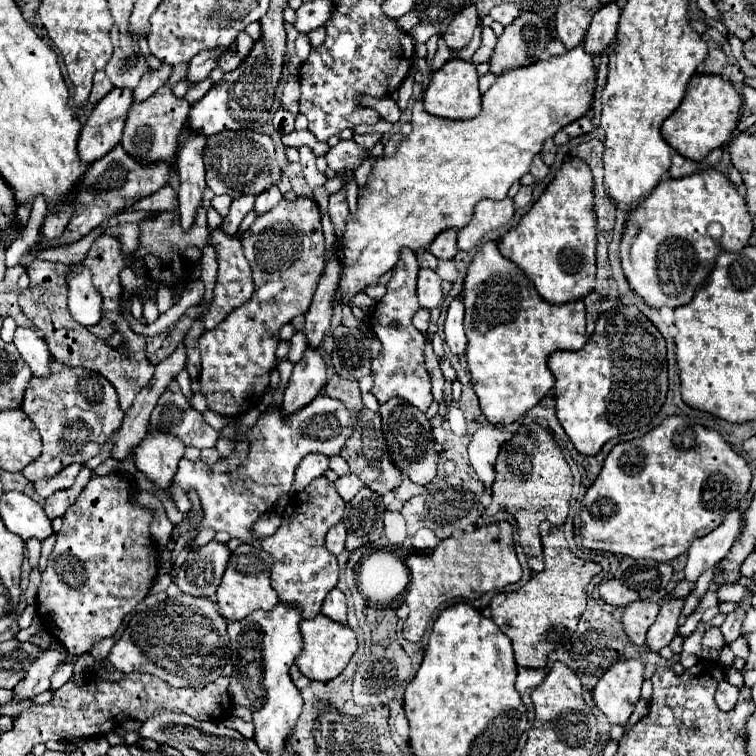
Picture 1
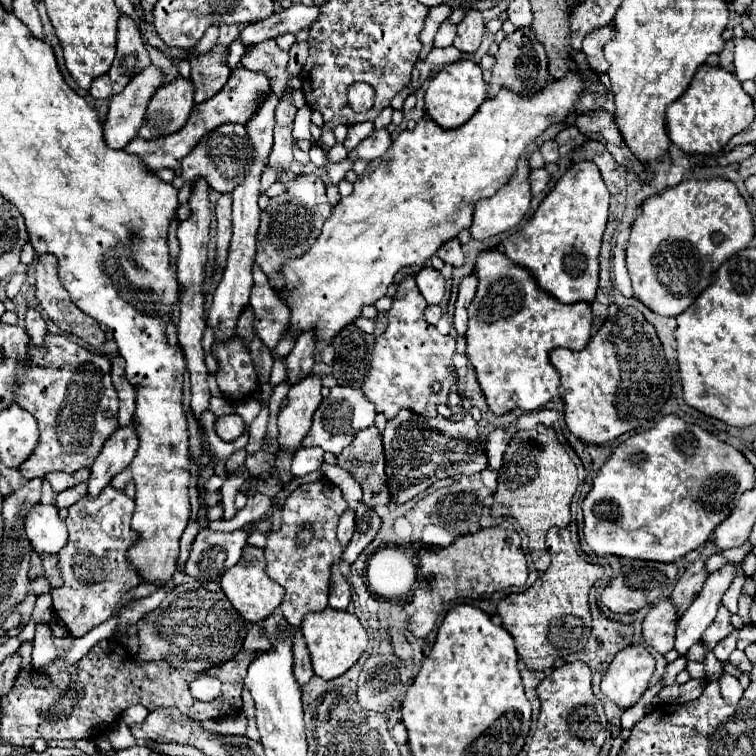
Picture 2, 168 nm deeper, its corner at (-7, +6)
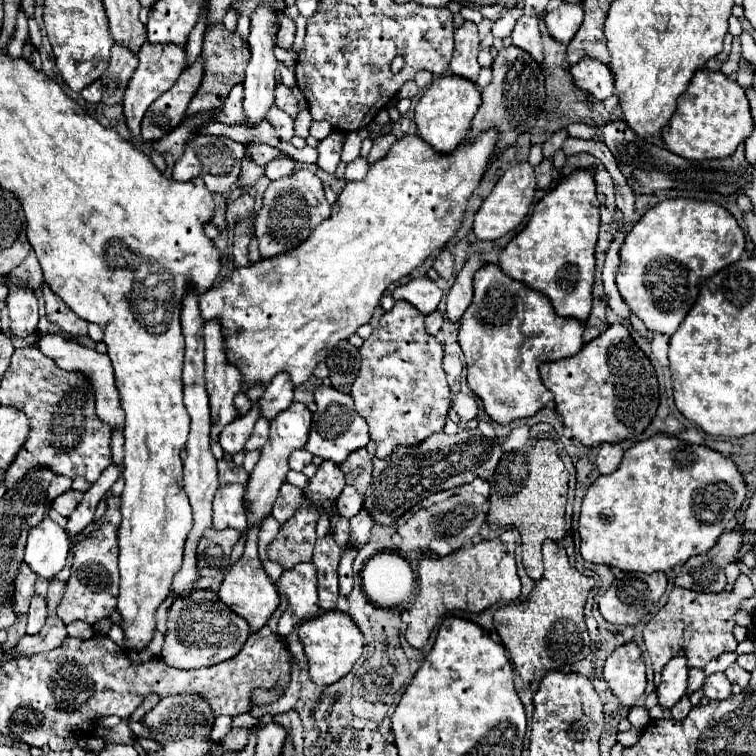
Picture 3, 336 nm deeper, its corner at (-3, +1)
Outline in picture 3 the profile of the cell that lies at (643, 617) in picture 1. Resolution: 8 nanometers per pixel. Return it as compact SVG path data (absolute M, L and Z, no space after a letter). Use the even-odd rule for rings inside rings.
M740 575L736 580L732 593L722 591L718 595L712 593L696 593L682 587L674 587L668 595L668 603L656 613L654 619L644 629L644 643L650 653L654 671L660 673L668 661L676 655L686 655L688 667L702 669L720 653L736 651L736 639L732 629L736 625L734 615L740 609L742 601L754 595L754 585L746 575Z

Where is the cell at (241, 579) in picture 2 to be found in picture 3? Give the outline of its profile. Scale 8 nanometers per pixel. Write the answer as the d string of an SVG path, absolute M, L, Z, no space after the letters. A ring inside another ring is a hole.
M258 527L256 531L248 531L248 539L246 539L246 549L244 549L244 555L240 557L238 563L234 563L234 567L228 569L222 585L220 585L220 591L218 591L218 597L234 611L238 613L240 617L244 617L250 625L252 631L258 631L262 629L270 615L276 611L276 607L280 605L280 597L278 597L278 591L274 587L274 583L270 581L270 577L266 575L264 571L264 565L258 557Z

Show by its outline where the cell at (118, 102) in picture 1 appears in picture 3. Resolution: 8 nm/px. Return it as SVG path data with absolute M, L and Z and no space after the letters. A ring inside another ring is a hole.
M144 43L140 53L138 53L138 69L134 71L126 95L124 95L124 115L126 115L126 123L132 135L140 133L140 123L142 117L146 113L146 109L150 107L152 101L156 101L164 91L168 91L176 79L180 77L180 73L188 67L188 59L186 59L186 45L154 45L154 43Z

